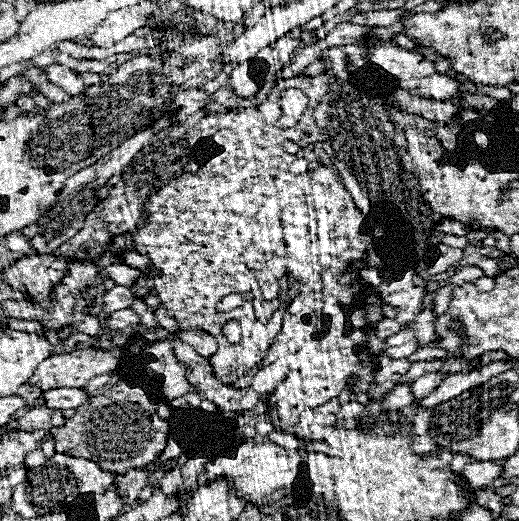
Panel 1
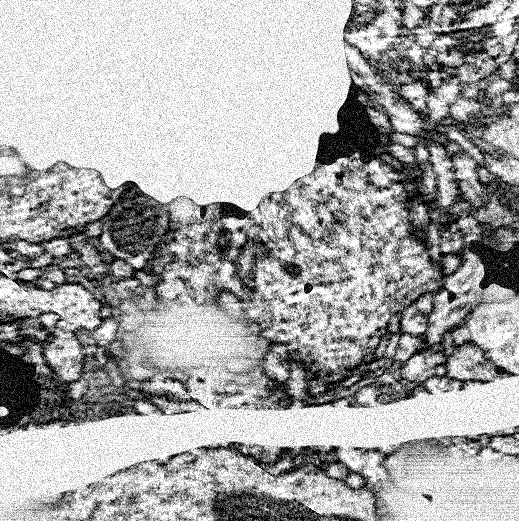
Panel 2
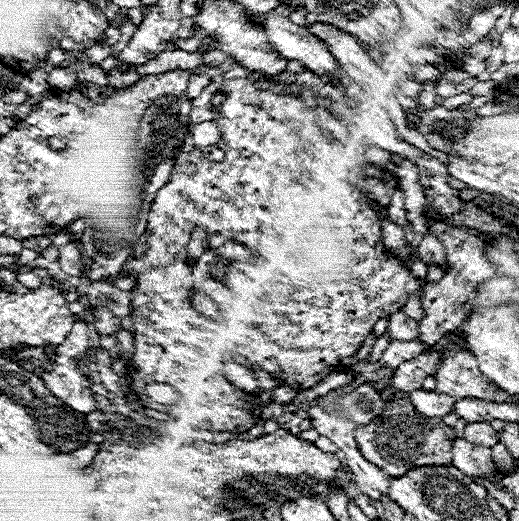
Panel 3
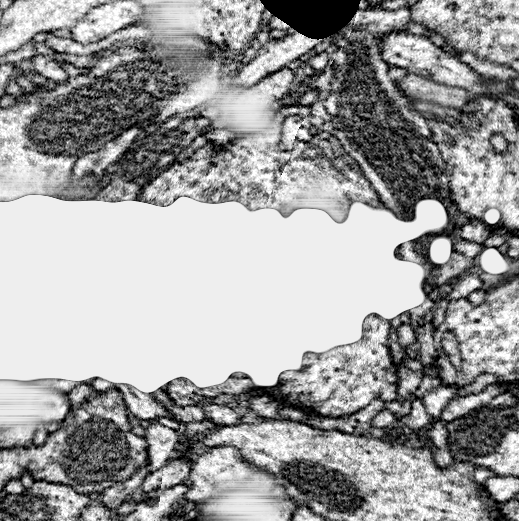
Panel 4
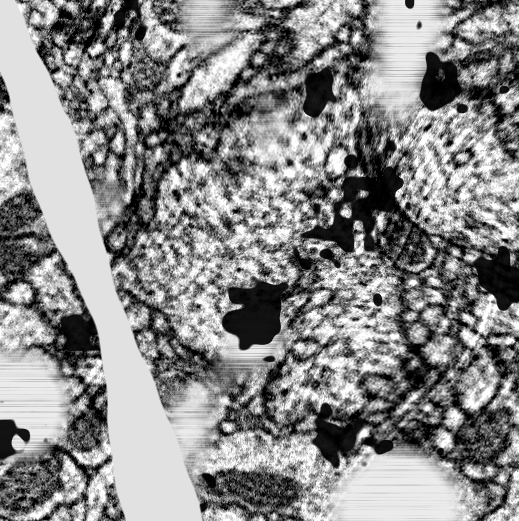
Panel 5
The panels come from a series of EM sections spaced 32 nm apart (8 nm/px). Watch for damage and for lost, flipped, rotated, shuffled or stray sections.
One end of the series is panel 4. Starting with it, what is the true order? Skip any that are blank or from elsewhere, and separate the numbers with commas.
4, 1, 3, 2, 5

